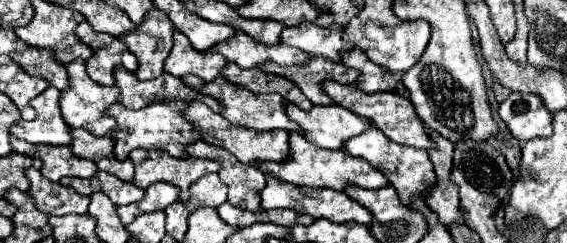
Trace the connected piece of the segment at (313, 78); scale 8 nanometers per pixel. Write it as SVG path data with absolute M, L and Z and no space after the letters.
M312 57L310 63L306 65L292 65L292 67L282 67L274 63L266 63L266 67L260 67L266 73L276 73L286 79L290 79L294 85L300 87L300 91L314 103L314 105L332 105L334 101L324 93L322 83L326 79L334 79L338 83L356 83L360 77L358 71L344 67L342 63L334 63L330 59L322 57Z

